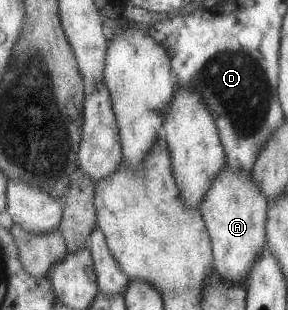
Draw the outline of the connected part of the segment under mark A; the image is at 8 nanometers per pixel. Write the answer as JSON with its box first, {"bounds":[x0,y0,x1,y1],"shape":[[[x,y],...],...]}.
{"bounds":[199,165,266,284],"shape":[[[225,165],[209,185],[203,201],[199,203],[199,211],[210,239],[213,267],[217,275],[229,283],[245,284],[255,259],[266,243],[266,199],[257,189],[251,173],[233,173]]]}

